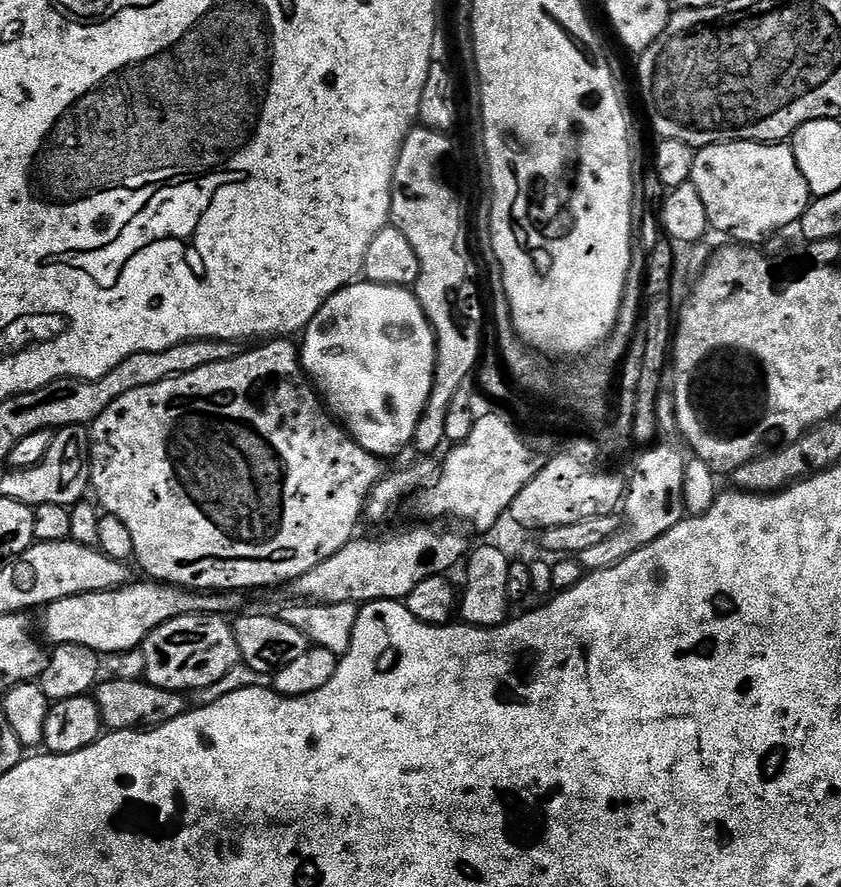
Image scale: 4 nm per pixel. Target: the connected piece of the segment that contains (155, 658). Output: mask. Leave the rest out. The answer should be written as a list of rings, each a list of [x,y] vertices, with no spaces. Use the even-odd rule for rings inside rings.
[[[220,614],[179,616],[154,629],[142,645],[144,653],[143,679],[162,690],[192,694],[201,688],[214,686],[214,682],[218,682],[218,678],[226,678],[226,674],[230,669],[235,664],[241,663],[241,658],[240,647],[236,641],[235,627],[229,621],[227,624],[223,620],[224,618]]]

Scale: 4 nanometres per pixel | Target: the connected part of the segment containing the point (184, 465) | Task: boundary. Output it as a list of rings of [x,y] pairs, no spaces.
[[[272,338],[272,339],[269,339],[269,340],[268,340],[268,341],[267,341],[267,342],[264,342],[264,343],[261,343],[261,344],[260,344],[260,345],[259,345],[259,346],[256,346],[256,347],[260,347],[260,346],[261,346],[261,348],[256,348],[256,349],[254,349],[254,350],[253,350],[253,352],[244,352],[244,351],[241,351],[241,352],[240,352],[240,353],[239,353],[239,354],[238,354],[238,355],[237,355],[237,356],[235,356],[235,357],[234,357],[234,358],[230,358],[230,362],[214,362],[214,363],[213,363],[213,364],[211,364],[211,365],[210,365],[210,366],[201,366],[201,367],[200,367],[200,368],[199,368],[199,369],[198,369],[198,370],[190,370],[190,374],[182,374],[182,375],[181,375],[181,376],[175,376],[175,377],[174,377],[174,378],[166,378],[166,379],[165,379],[165,380],[163,380],[163,381],[162,381],[162,382],[154,382],[154,386],[142,386],[142,387],[140,387],[140,389],[139,389],[139,390],[130,390],[130,394],[122,394],[122,398],[118,398],[118,402],[110,402],[110,406],[106,406],[106,410],[102,410],[102,414],[101,414],[101,415],[100,415],[100,416],[99,416],[99,418],[97,418],[97,420],[94,420],[94,421],[92,421],[92,423],[91,423],[91,425],[90,425],[90,463],[91,463],[91,465],[92,465],[92,475],[91,475],[91,477],[90,477],[90,488],[91,488],[91,491],[92,491],[92,492],[93,492],[93,493],[94,493],[94,492],[95,492],[95,491],[96,491],[96,496],[97,496],[97,498],[96,498],[96,497],[95,497],[95,499],[96,499],[96,500],[97,500],[97,501],[98,501],[98,504],[99,504],[99,507],[100,507],[100,508],[101,508],[101,509],[103,509],[103,511],[104,511],[104,512],[105,512],[105,513],[107,513],[107,515],[110,515],[110,516],[113,516],[113,517],[114,517],[114,518],[118,518],[118,522],[122,522],[122,523],[124,523],[124,524],[125,524],[125,525],[126,525],[126,530],[130,530],[130,538],[131,538],[131,539],[132,539],[132,540],[133,540],[133,541],[134,541],[134,560],[135,560],[135,563],[137,563],[137,562],[138,562],[138,563],[140,563],[140,568],[141,568],[141,570],[142,570],[142,571],[144,571],[144,572],[145,572],[145,574],[146,574],[146,575],[148,575],[148,576],[145,576],[145,577],[148,577],[148,578],[151,578],[151,579],[152,579],[152,580],[153,580],[153,581],[156,581],[156,582],[159,582],[159,583],[161,583],[161,584],[170,584],[170,585],[173,585],[173,586],[191,586],[191,587],[192,587],[192,588],[193,588],[193,589],[196,589],[196,590],[236,590],[236,589],[232,589],[232,588],[268,588],[268,587],[270,587],[270,586],[271,586],[271,584],[284,584],[284,583],[285,583],[285,584],[284,584],[284,585],[287,585],[287,584],[288,584],[288,583],[289,583],[289,582],[291,582],[291,581],[293,581],[293,580],[296,580],[296,579],[298,579],[298,578],[299,578],[299,577],[300,577],[300,576],[301,576],[301,575],[302,575],[302,574],[306,574],[306,573],[307,573],[307,572],[309,572],[309,571],[310,571],[310,570],[314,570],[314,566],[318,566],[318,565],[319,565],[319,564],[320,564],[320,563],[322,563],[322,561],[323,561],[323,560],[325,560],[325,559],[326,559],[326,558],[330,558],[330,557],[331,557],[331,556],[333,556],[333,555],[334,555],[334,553],[335,553],[335,552],[340,552],[340,551],[341,551],[341,550],[342,550],[342,546],[346,546],[346,545],[347,545],[347,544],[348,544],[348,543],[349,543],[349,542],[351,542],[351,541],[352,541],[352,539],[354,539],[354,537],[355,537],[355,536],[356,536],[356,535],[357,535],[357,532],[356,532],[356,527],[358,527],[358,526],[359,526],[359,524],[360,524],[360,516],[361,516],[361,520],[362,520],[362,517],[363,517],[363,516],[364,516],[364,515],[365,515],[365,512],[366,512],[366,505],[367,505],[367,503],[368,503],[368,495],[369,495],[369,494],[371,494],[371,493],[372,493],[372,488],[373,488],[373,487],[374,487],[374,486],[375,486],[375,485],[376,485],[376,483],[377,483],[377,482],[379,482],[379,480],[381,480],[381,478],[382,478],[382,477],[383,477],[383,476],[384,476],[384,475],[385,475],[385,472],[386,472],[386,469],[384,469],[384,468],[383,468],[383,466],[382,466],[382,465],[380,465],[380,464],[383,464],[383,463],[382,463],[382,460],[381,460],[381,457],[379,457],[379,456],[372,456],[372,455],[370,455],[370,453],[368,453],[368,452],[367,452],[367,451],[366,451],[366,450],[362,450],[362,446],[358,446],[358,442],[357,442],[357,441],[356,441],[356,440],[353,440],[353,439],[352,439],[352,437],[351,437],[351,436],[349,436],[349,435],[348,435],[348,433],[347,433],[347,431],[345,431],[345,429],[344,429],[344,428],[343,428],[343,427],[341,427],[341,425],[340,425],[340,424],[339,424],[339,423],[337,423],[337,421],[336,421],[336,420],[335,420],[335,419],[333,419],[333,417],[332,417],[332,416],[331,416],[331,415],[330,415],[330,413],[329,413],[329,411],[328,411],[328,409],[327,409],[327,407],[325,407],[325,405],[324,405],[324,404],[323,404],[323,403],[322,403],[322,400],[321,400],[321,397],[320,397],[320,396],[319,396],[319,395],[318,395],[318,393],[317,393],[317,391],[316,391],[316,389],[315,389],[315,387],[313,387],[313,385],[312,385],[312,384],[311,384],[311,383],[310,383],[310,381],[309,381],[309,379],[308,379],[308,377],[307,377],[307,376],[305,376],[305,375],[304,375],[304,373],[303,373],[303,371],[302,371],[302,369],[301,369],[301,367],[300,367],[300,354],[299,354],[299,351],[298,351],[298,348],[297,348],[297,345],[296,345],[296,344],[295,344],[295,343],[294,343],[294,344],[293,344],[293,345],[292,345],[292,343],[293,343],[293,341],[292,341],[292,340],[291,340],[291,339],[288,339],[288,338]]]

